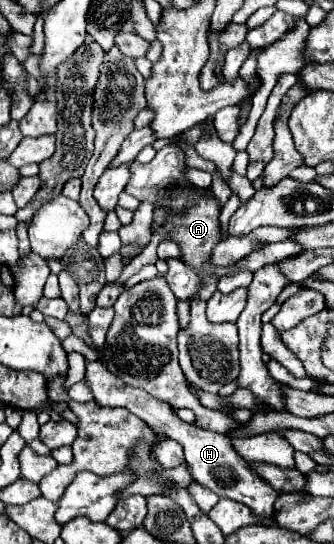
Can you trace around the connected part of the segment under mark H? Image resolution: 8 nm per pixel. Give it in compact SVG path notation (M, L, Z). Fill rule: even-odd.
M102 361L86 363L86 379L88 379L88 385L92 387L94 401L100 407L124 407L130 413L134 413L136 417L140 417L144 423L148 423L156 433L162 433L168 439L178 441L184 447L184 455L186 455L186 461L192 469L194 481L208 487L210 491L214 491L218 497L226 497L226 499L248 505L260 517L270 517L274 513L276 491L272 491L272 487L268 483L264 483L264 479L260 479L260 475L250 471L250 467L236 453L232 441L226 435L214 433L214 431L204 431L200 427L184 423L176 415L176 409L172 409L168 403L154 399L146 391L140 391L136 387L128 387L122 379L116 379L116 375L112 375L104 367Z

